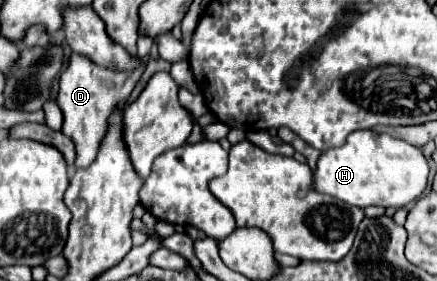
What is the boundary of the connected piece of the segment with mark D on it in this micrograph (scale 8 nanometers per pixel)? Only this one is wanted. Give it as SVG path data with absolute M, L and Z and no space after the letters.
M71 53L67 69L59 77L57 103L65 117L63 133L67 137L71 137L71 141L75 143L75 149L77 149L75 167L89 167L95 161L99 143L101 143L103 135L107 133L109 115L113 113L113 109L119 107L121 101L127 101L127 97L135 85L135 79L131 83L127 83L131 75L133 73L123 73L119 77L119 73L111 73L109 69L95 65L91 59L83 57L79 53Z

